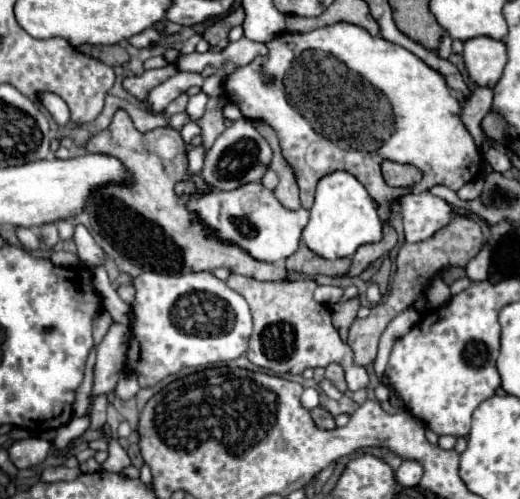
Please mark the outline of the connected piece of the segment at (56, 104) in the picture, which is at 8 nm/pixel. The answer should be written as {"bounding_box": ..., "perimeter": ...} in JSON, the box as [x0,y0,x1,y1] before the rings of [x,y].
{"bounding_box":[37,93,69,125],"perimeter":[[[37,93],[37,99],[41,99],[41,103],[49,109],[49,113],[53,115],[53,119],[59,125],[65,125],[69,121],[69,107],[65,105],[65,101],[55,95],[55,93]]]}

